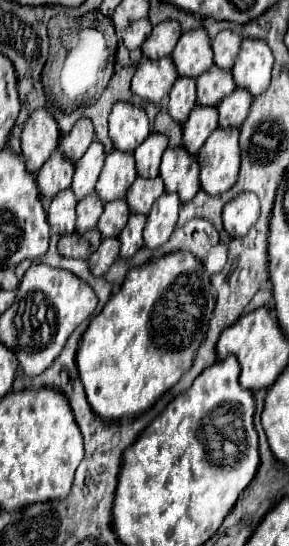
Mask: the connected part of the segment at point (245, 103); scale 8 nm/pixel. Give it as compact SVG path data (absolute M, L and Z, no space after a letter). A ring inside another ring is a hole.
M237 88L233 94L223 98L221 104L217 106L219 126L223 126L223 128L227 128L227 126L241 128L243 120L247 118L247 112L251 108L251 102L253 102L253 96L243 88Z

